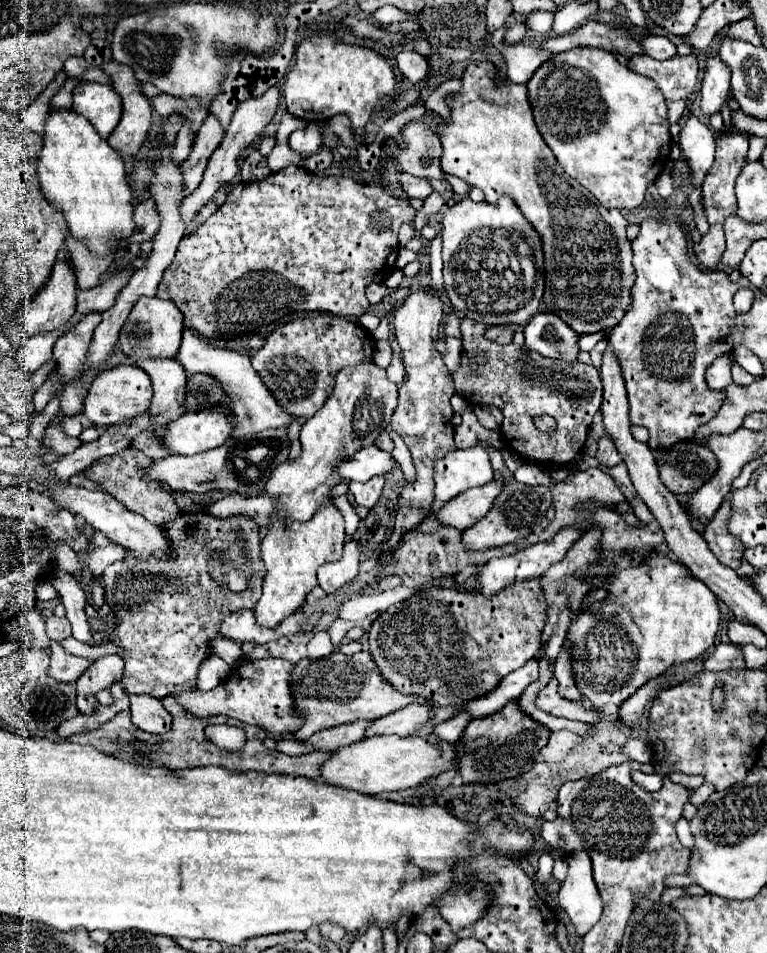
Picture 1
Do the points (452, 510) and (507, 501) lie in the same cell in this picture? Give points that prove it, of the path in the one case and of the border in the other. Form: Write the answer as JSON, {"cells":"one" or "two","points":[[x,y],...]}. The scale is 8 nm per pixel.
{"cells":"two","points":[[462,531],[473,526],[488,513],[488,510],[493,508],[493,503],[503,488],[502,479]]}

